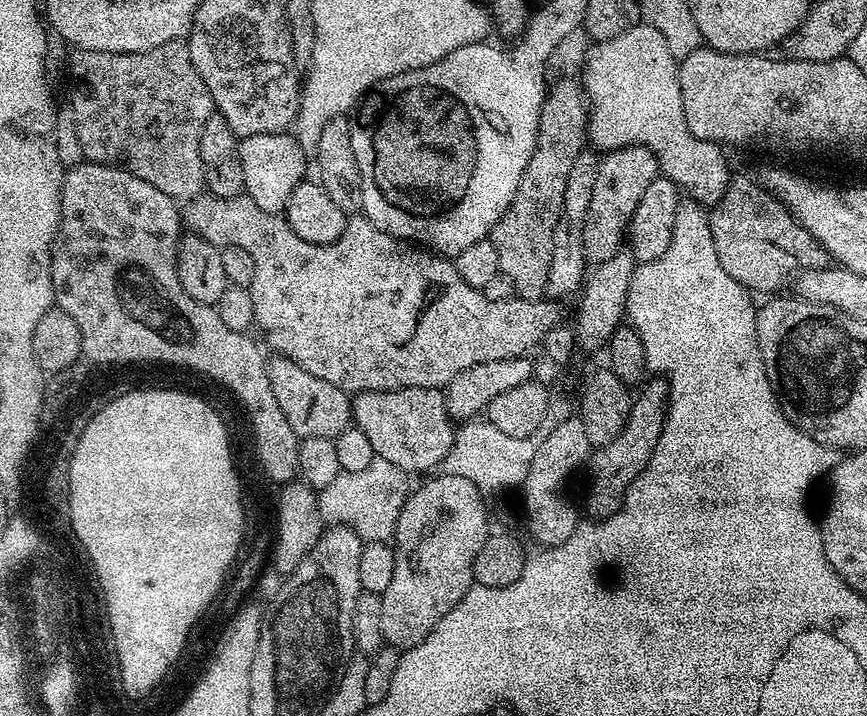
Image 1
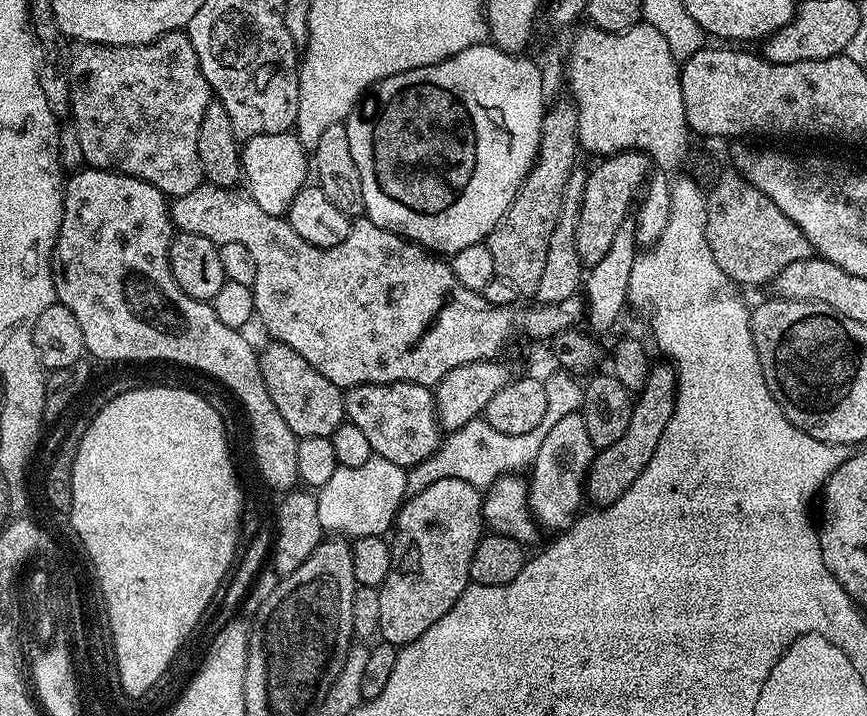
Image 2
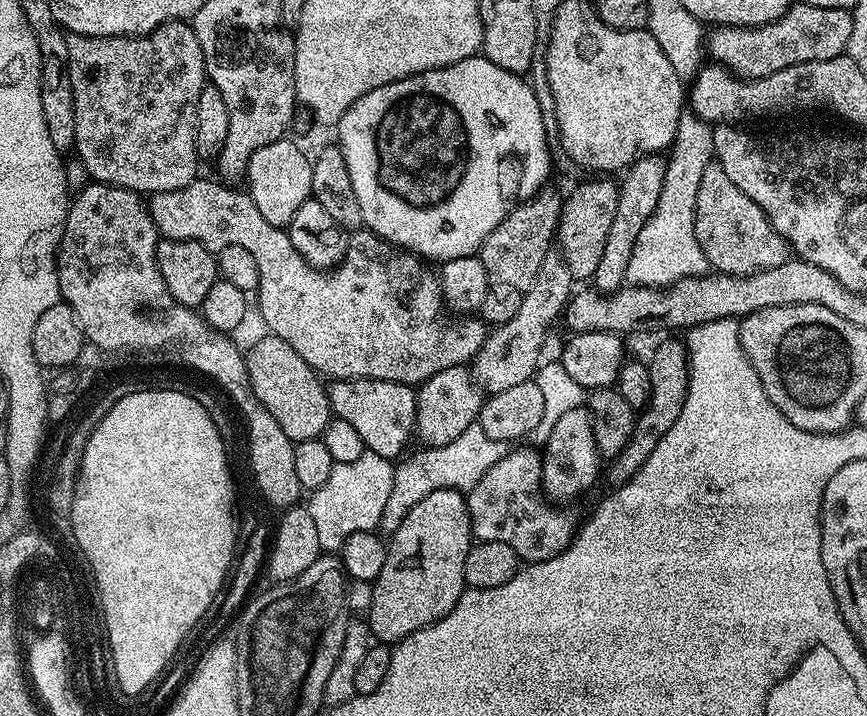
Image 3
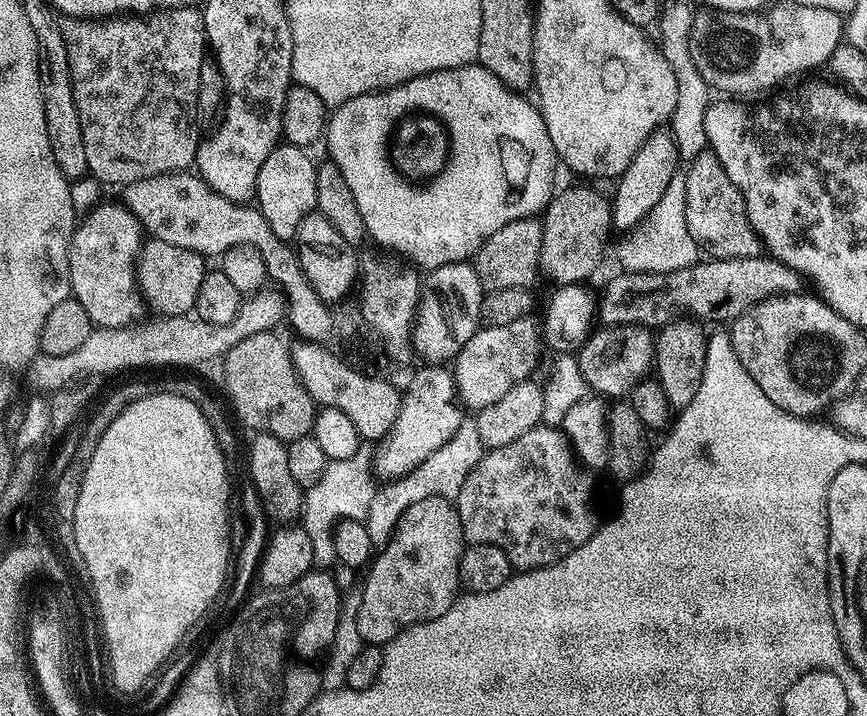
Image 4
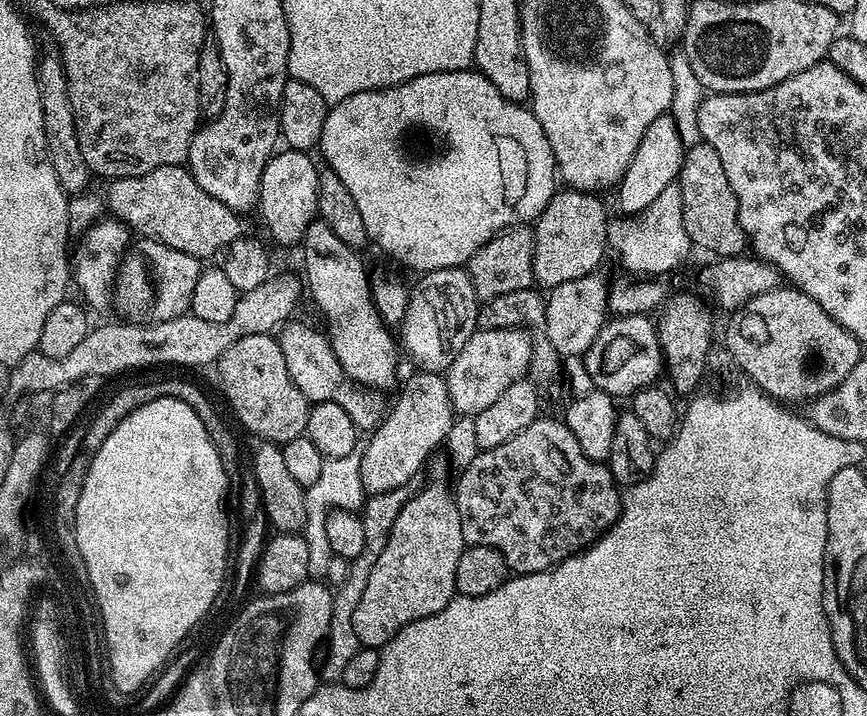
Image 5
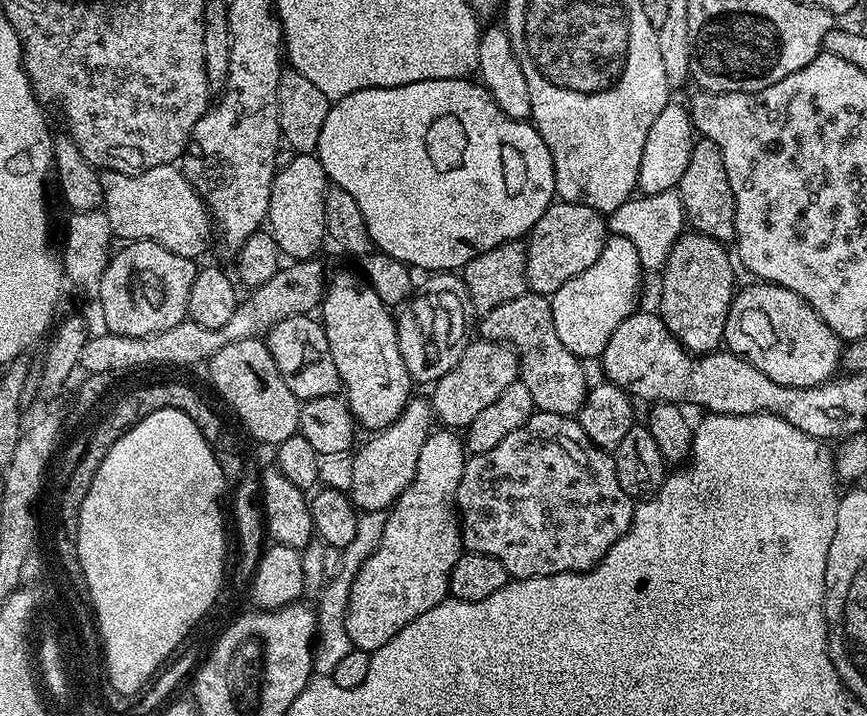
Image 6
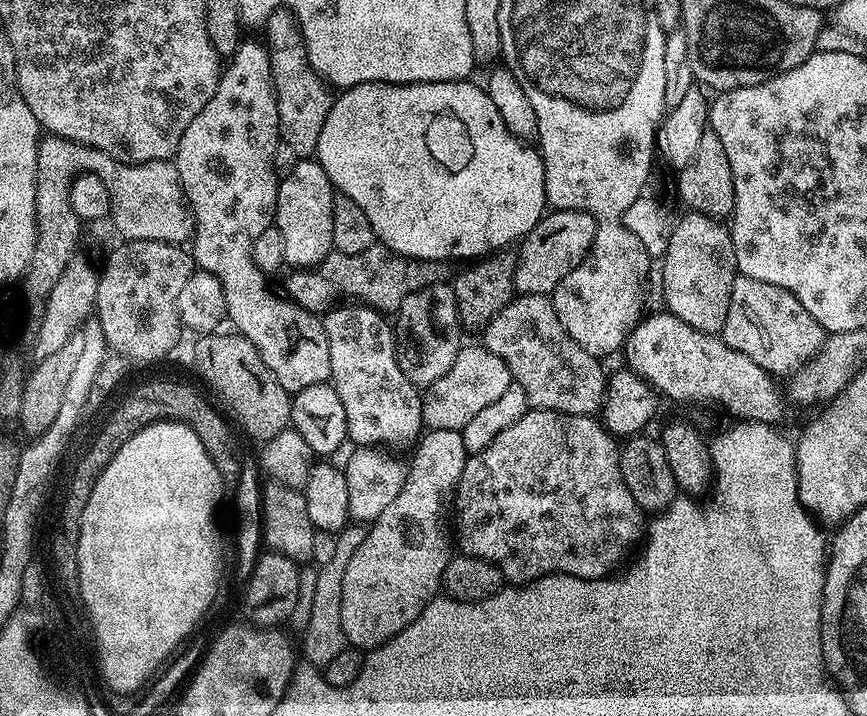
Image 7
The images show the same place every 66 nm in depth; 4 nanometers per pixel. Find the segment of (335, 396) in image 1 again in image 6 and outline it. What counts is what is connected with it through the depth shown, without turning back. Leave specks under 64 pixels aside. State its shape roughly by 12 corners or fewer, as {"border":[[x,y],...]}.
{"border":[[263,339],[230,342],[213,376],[264,446],[300,431],[301,400]]}

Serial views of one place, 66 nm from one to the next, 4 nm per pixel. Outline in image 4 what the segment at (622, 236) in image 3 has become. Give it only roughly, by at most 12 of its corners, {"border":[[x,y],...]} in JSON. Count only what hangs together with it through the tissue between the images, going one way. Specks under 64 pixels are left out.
{"border":[[667,131],[646,138],[610,196],[613,229],[654,210],[680,151]]}

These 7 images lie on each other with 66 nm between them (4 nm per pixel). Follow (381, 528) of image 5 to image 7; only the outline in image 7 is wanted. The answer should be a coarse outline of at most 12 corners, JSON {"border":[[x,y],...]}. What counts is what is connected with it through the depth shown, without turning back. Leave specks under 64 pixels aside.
{"border":[[349,523],[318,568],[303,659],[323,670],[346,646],[342,577],[368,528]]}

